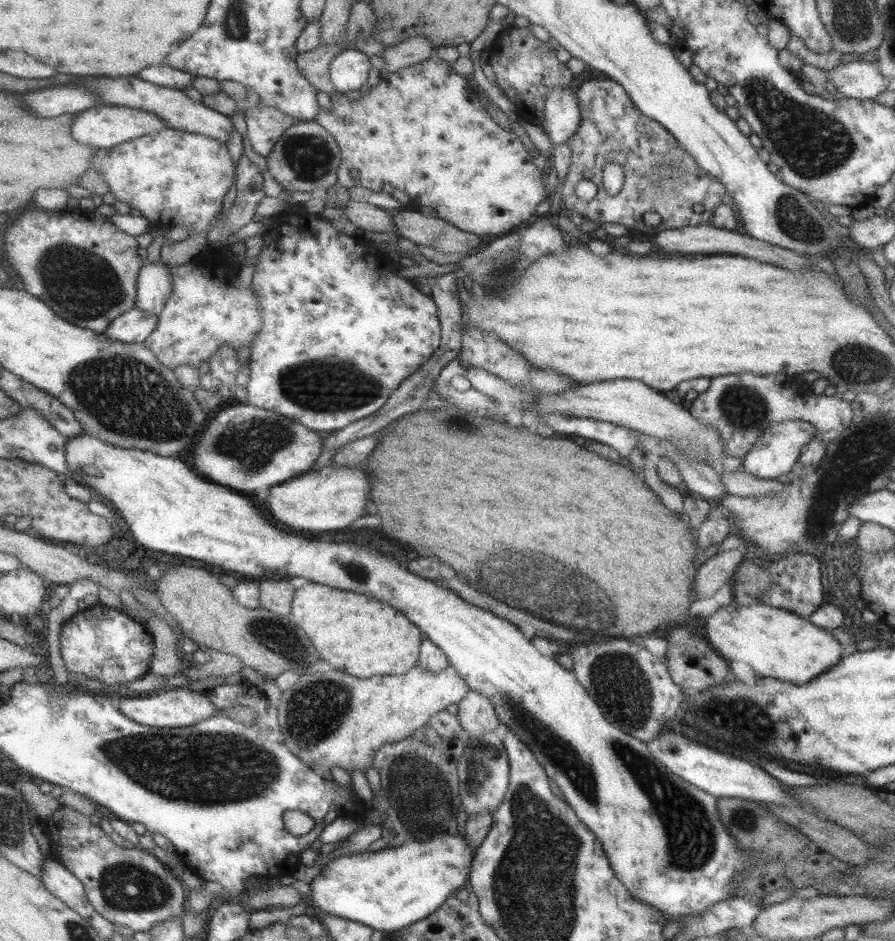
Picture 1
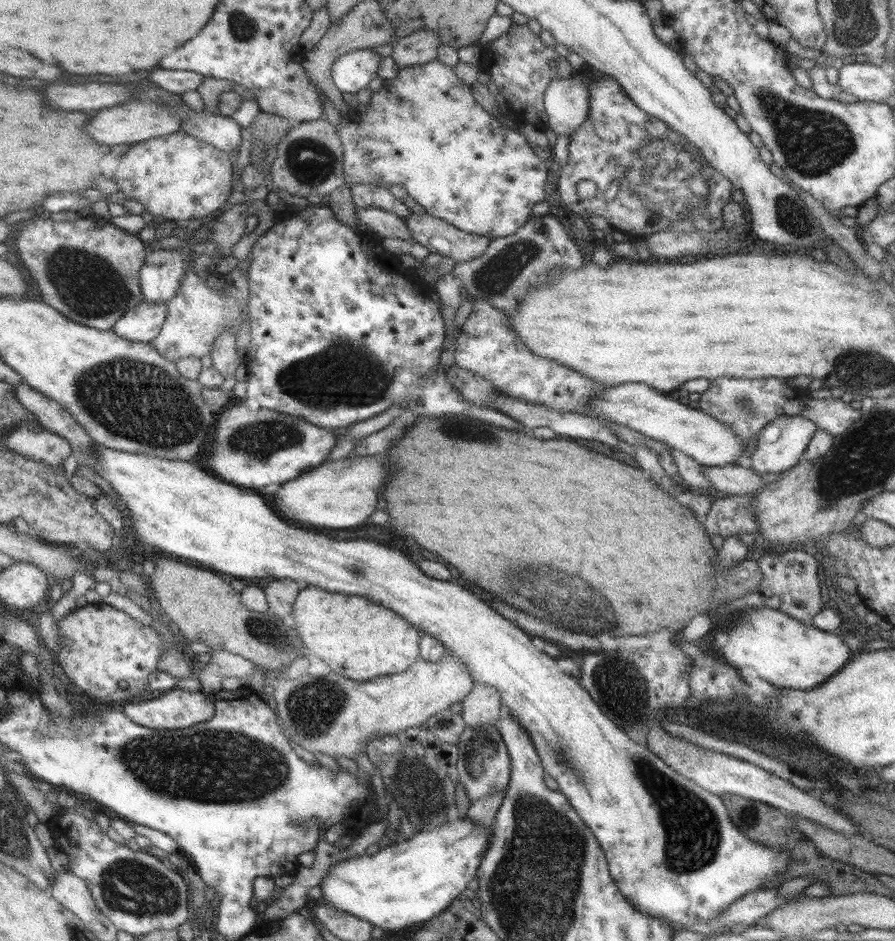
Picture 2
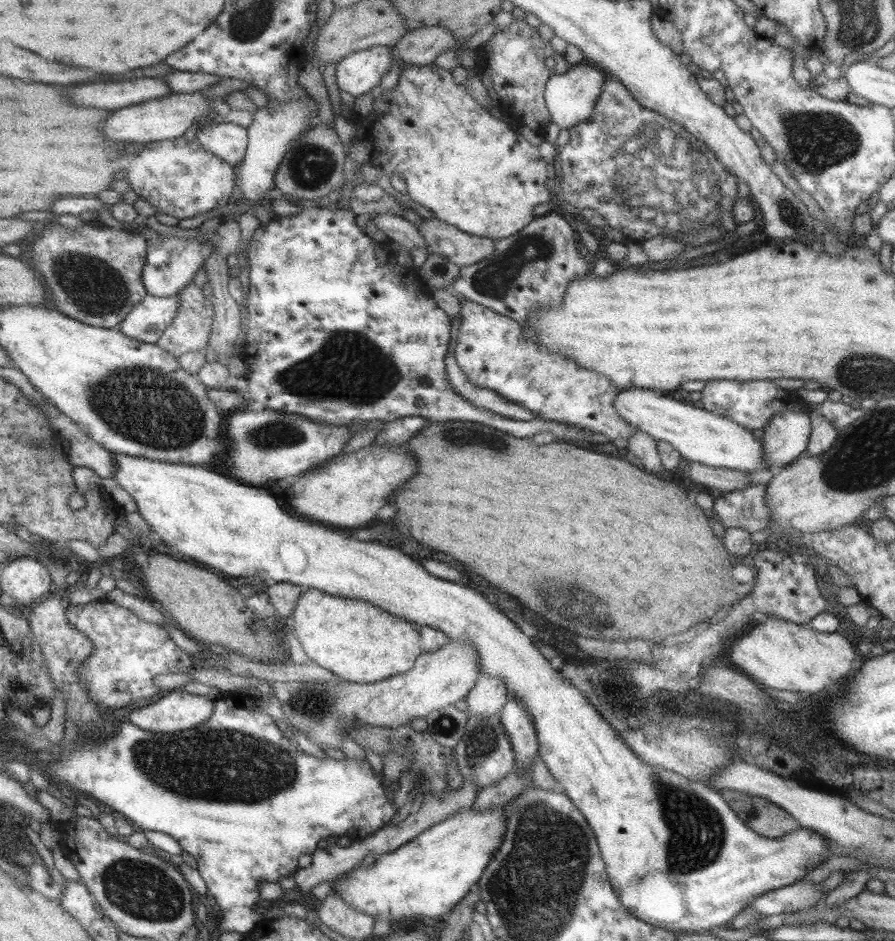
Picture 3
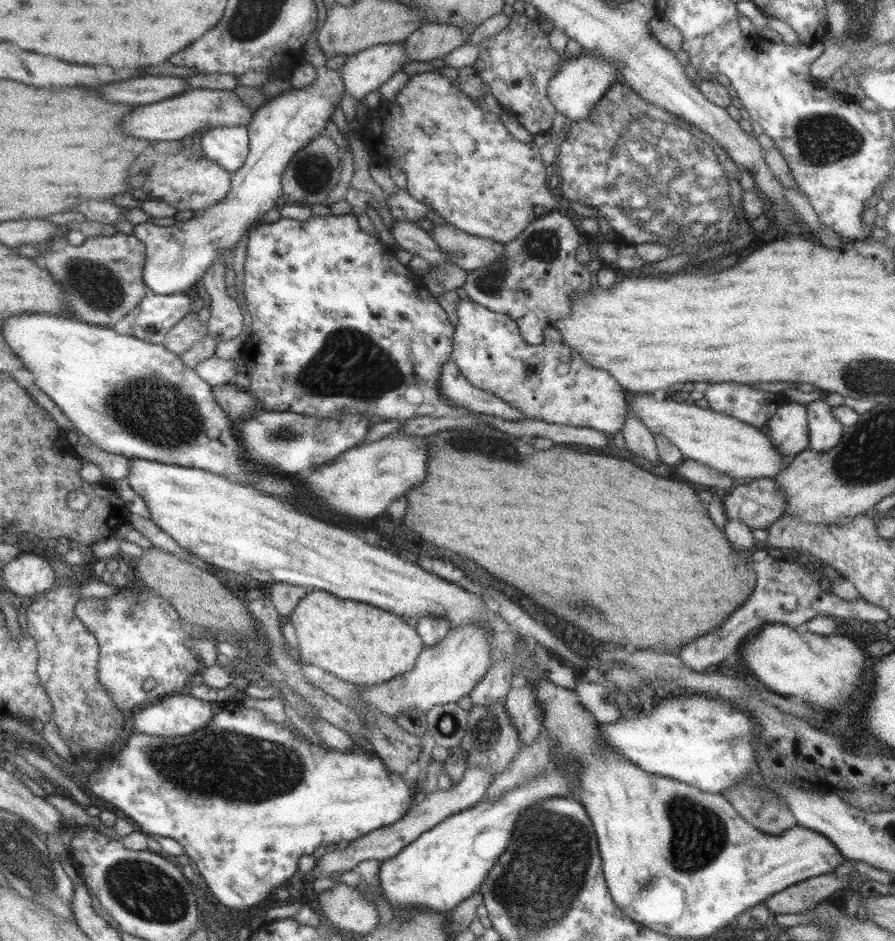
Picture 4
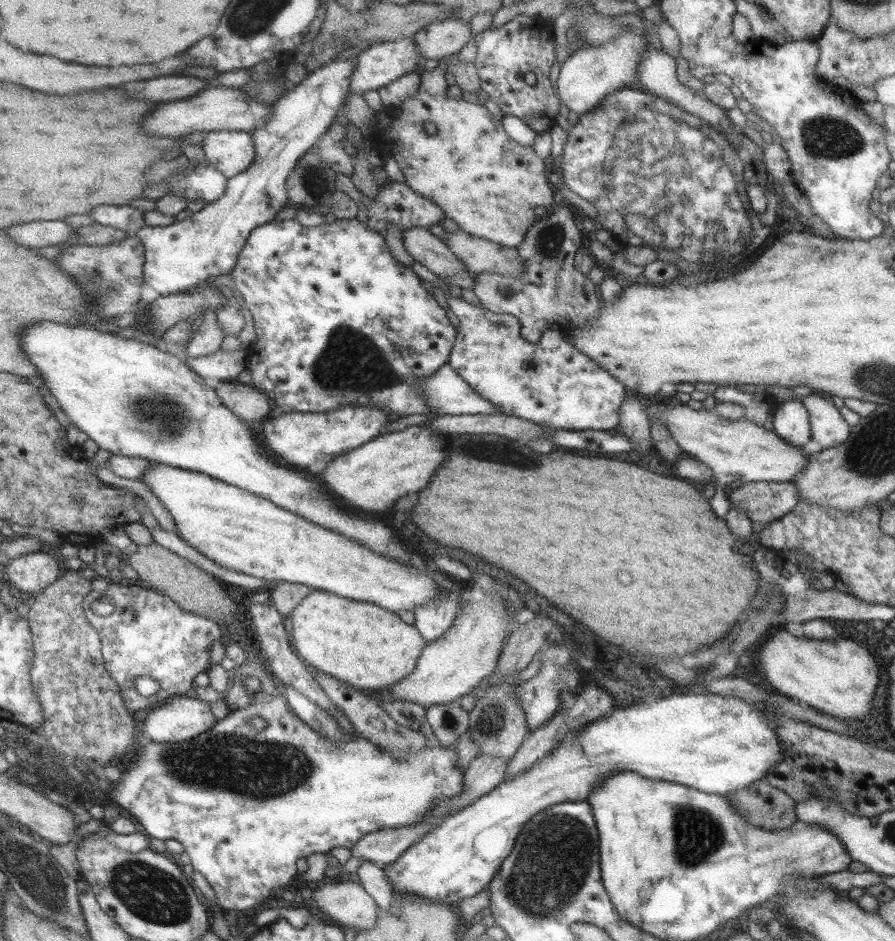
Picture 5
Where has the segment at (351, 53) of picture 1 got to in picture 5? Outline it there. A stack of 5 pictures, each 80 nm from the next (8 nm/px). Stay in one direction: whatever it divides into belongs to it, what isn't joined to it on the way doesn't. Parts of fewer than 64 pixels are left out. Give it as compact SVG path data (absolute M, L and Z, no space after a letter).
M411 37L373 43L368 48L363 48L357 56L352 58L353 68L348 90L357 95L362 95L367 90L376 91L379 87L398 79L399 76L415 70L415 65L422 59L422 56L415 52Z

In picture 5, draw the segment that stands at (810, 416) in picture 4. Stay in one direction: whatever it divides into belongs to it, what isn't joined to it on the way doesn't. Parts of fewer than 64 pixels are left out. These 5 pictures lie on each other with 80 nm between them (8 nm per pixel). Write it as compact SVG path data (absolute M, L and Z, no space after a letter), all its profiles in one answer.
M812 392L800 401L808 412L810 439L815 440L822 449L837 446L851 434L851 427L845 423L831 400L825 400L825 395Z

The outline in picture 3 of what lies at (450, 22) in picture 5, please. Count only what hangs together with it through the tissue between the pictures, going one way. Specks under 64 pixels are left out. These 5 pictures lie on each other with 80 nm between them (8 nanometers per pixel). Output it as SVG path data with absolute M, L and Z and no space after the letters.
M439 26L407 30L393 46L395 56L410 65L431 65L439 53L449 48L455 48L453 35Z

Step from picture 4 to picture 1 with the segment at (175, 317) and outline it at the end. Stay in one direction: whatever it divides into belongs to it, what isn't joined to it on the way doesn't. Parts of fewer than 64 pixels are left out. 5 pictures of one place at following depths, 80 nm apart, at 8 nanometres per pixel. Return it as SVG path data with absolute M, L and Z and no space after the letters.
M130 308L117 315L104 330L104 334L113 340L127 343L139 342L155 328L157 314L144 314L138 308Z

